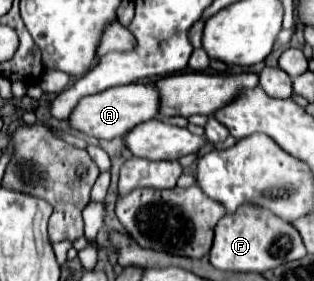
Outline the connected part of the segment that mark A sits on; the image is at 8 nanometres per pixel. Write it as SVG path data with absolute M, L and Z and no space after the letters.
M126 84L126 86L114 86L104 90L104 94L92 94L92 98L82 98L80 106L72 112L72 118L68 118L70 128L94 136L112 140L116 136L128 134L134 126L156 118L158 114L158 90L152 84Z

